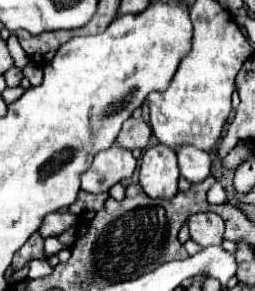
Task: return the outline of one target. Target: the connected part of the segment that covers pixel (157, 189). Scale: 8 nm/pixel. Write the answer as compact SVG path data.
M161 144L149 148L139 164L139 184L151 198L173 198L178 192L177 154Z

